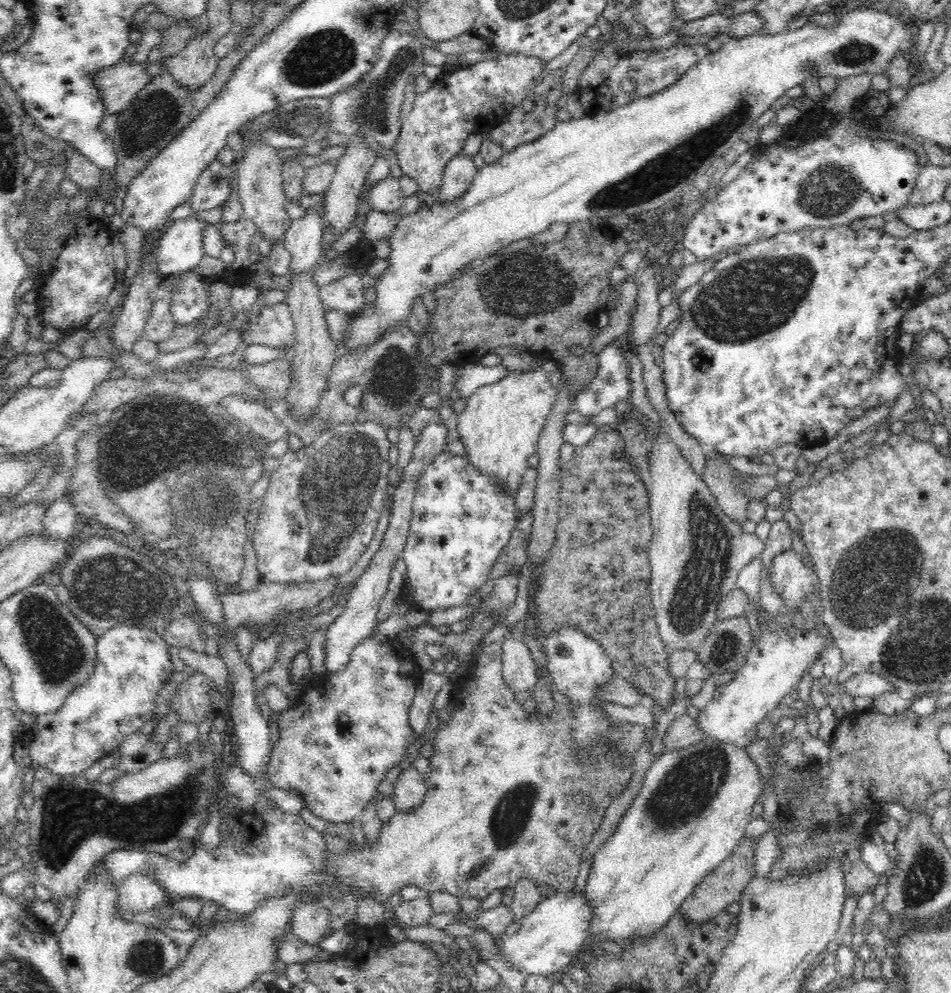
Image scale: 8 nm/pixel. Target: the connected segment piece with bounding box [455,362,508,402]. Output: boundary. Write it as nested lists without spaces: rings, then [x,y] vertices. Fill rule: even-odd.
[[[480,362],[459,367],[455,386],[460,393],[460,398],[465,402],[477,388],[498,382],[508,374],[508,369],[503,365],[492,367],[483,366]]]

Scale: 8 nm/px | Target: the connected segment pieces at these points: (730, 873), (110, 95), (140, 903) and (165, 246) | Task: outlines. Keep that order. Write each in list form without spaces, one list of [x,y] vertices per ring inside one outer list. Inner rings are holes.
[[[743,838],[734,852],[725,858],[714,869],[704,876],[702,882],[696,885],[692,894],[680,905],[679,912],[683,914],[692,924],[705,924],[714,920],[717,916],[726,911],[726,906],[739,900],[750,879],[755,876],[753,865],[753,846],[759,838]]]
[[[124,58],[116,66],[96,72],[94,85],[100,89],[106,115],[124,112],[132,106],[132,100],[148,86],[151,76],[144,69],[144,64],[137,64],[132,58]]]
[[[138,872],[124,878],[117,888],[117,893],[119,911],[132,914],[154,909],[167,894],[147,872]]]
[[[196,216],[173,223],[161,234],[157,246],[157,271],[162,277],[193,270],[202,262],[202,230],[206,224]]]

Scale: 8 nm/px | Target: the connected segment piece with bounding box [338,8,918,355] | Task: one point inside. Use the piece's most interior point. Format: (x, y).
(640, 158)

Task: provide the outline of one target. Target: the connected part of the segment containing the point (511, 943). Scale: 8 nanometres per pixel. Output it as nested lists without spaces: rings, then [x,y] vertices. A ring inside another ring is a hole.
[[[583,891],[557,892],[543,901],[540,900],[524,918],[514,919],[495,943],[499,954],[518,970],[529,974],[552,974],[557,970],[566,970],[578,961],[591,918],[591,904],[583,897]]]

